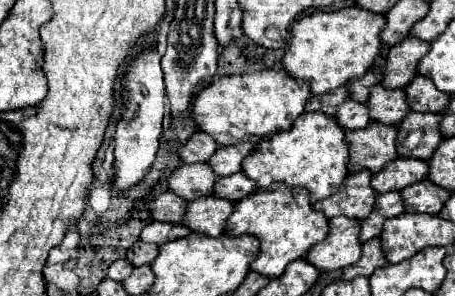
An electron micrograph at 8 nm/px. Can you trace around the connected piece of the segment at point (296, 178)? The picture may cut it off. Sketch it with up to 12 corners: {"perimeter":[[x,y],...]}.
{"perimeter":[[305,113],[257,143],[241,171],[259,189],[307,189],[311,203],[347,177],[333,117]]}

